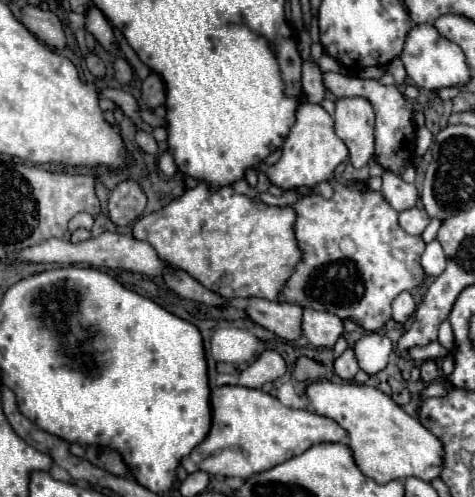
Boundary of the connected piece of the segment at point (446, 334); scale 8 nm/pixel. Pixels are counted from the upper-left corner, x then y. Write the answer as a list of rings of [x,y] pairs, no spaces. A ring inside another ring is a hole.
[[[444,321],[444,323],[440,325],[438,343],[440,343],[442,347],[446,347],[448,351],[452,351],[452,347],[454,347],[454,333],[452,333],[452,327],[450,327],[450,323],[448,323],[448,321]]]

